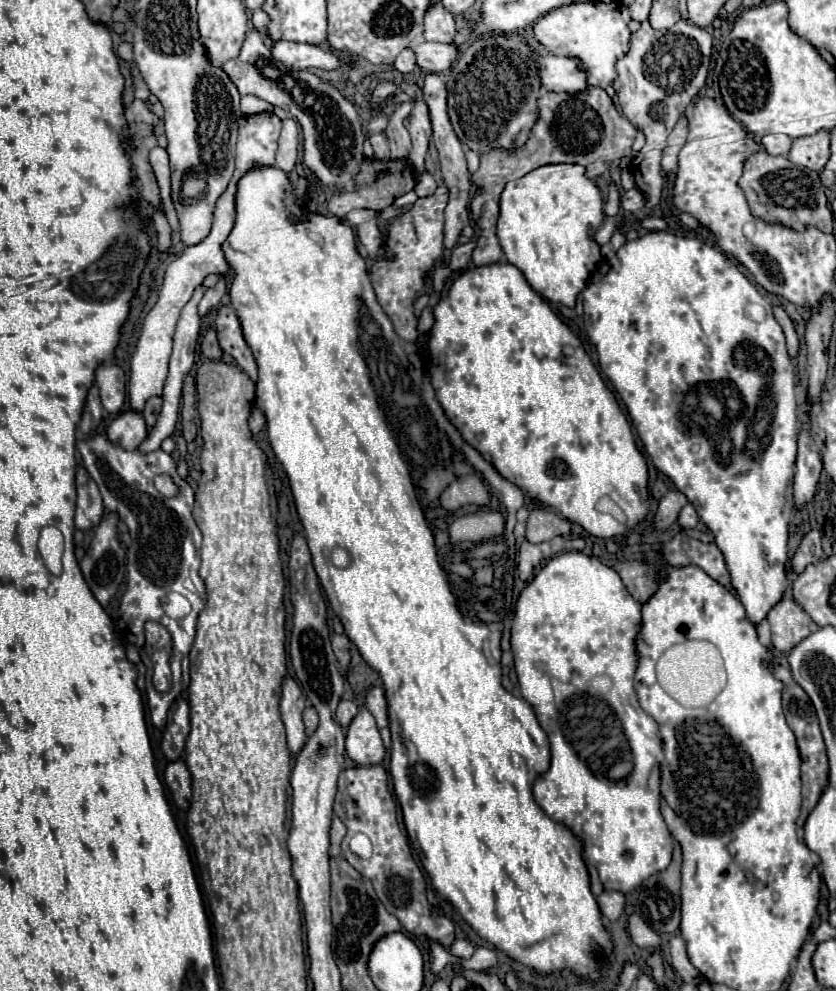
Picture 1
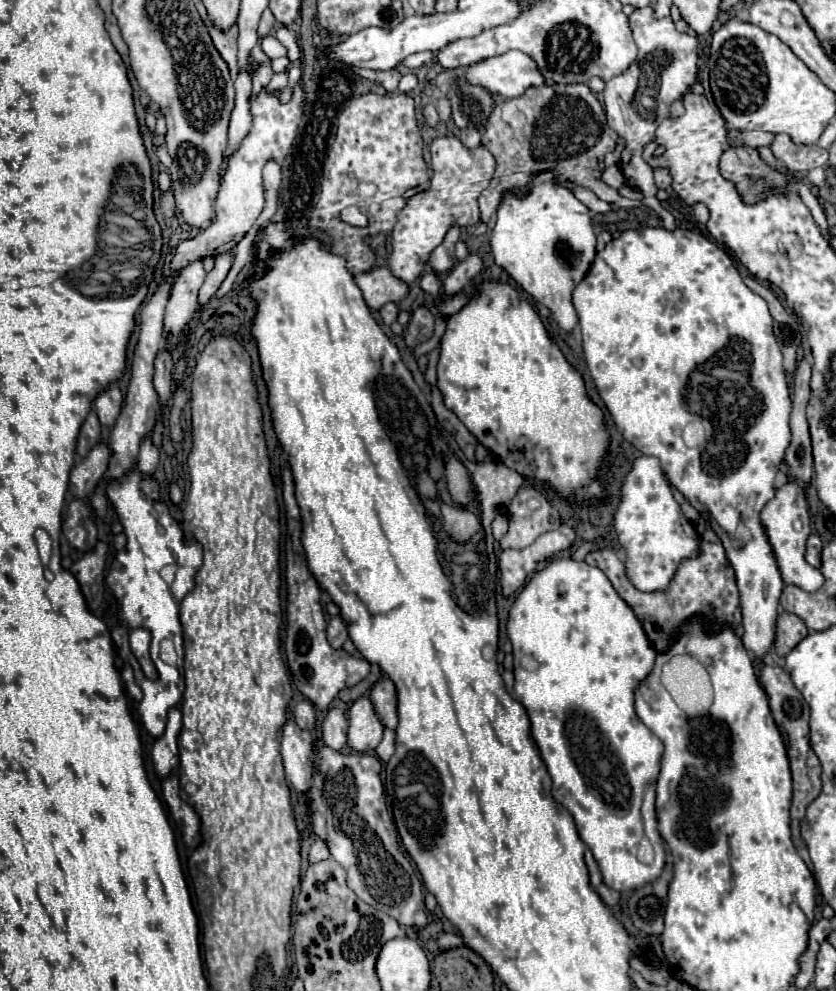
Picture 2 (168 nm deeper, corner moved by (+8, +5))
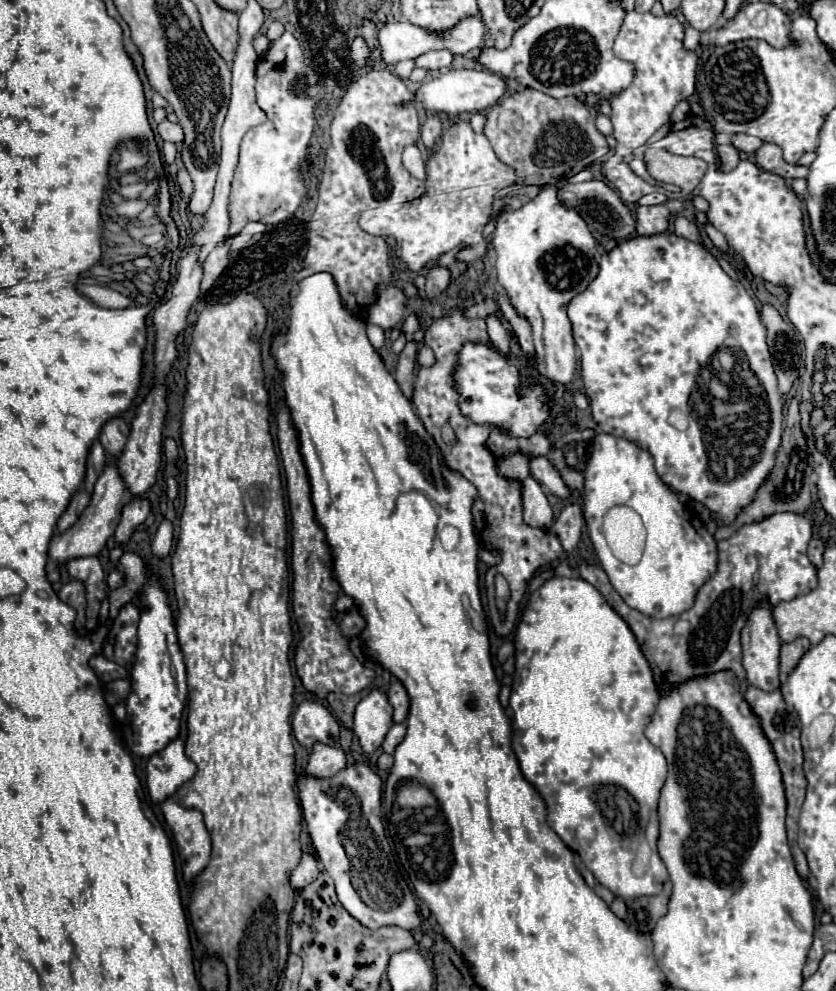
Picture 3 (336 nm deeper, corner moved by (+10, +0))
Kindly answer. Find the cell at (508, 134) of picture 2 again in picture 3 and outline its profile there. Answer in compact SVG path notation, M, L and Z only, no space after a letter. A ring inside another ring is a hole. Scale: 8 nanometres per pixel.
M521 89L487 113L485 137L489 139L495 155L515 169L517 185L549 185L571 179L585 165L601 159L611 151L605 135L595 127L595 115L577 97L555 99L537 89Z

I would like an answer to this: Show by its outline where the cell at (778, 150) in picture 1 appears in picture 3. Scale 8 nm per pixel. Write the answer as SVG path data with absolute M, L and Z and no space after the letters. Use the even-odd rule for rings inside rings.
M733 135L733 147L747 151L747 153L755 153L759 147L763 145L763 141L759 137L751 137L751 135Z

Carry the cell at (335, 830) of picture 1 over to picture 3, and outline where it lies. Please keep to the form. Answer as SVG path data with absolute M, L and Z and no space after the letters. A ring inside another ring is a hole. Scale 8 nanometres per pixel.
M305 853L303 859L301 859L301 863L297 865L297 869L291 873L291 883L293 883L293 887L303 889L303 887L309 885L317 875L319 875L319 861L317 861L317 857Z

